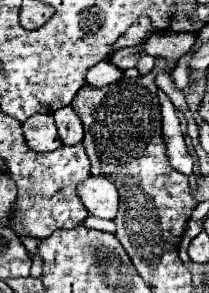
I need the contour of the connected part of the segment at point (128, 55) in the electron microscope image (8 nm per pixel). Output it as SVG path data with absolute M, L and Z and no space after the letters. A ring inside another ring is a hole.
M128 46L128 48L122 48L118 52L112 54L110 62L120 68L120 70L128 70L128 68L134 68L138 64L138 48L136 46Z

